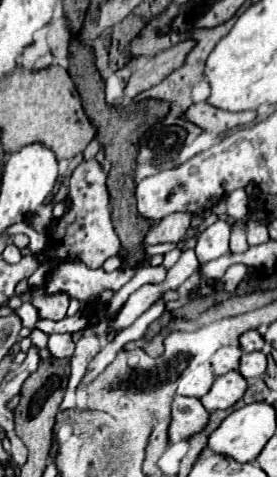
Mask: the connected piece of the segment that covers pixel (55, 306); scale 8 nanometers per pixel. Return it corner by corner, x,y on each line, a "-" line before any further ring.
39,285
31,291
31,303
39,311
39,319
51,319
51,321
65,319
69,301
71,301
69,293
65,291
47,293
45,285

